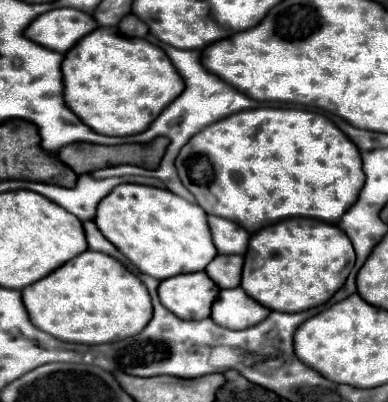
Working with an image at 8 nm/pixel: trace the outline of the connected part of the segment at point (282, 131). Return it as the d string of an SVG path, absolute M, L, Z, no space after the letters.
M256 108L230 114L194 134L176 158L182 184L196 196L206 214L228 218L248 232L256 232L282 218L306 216L336 224L356 202L364 186L362 160L356 144L326 116L298 108Z

